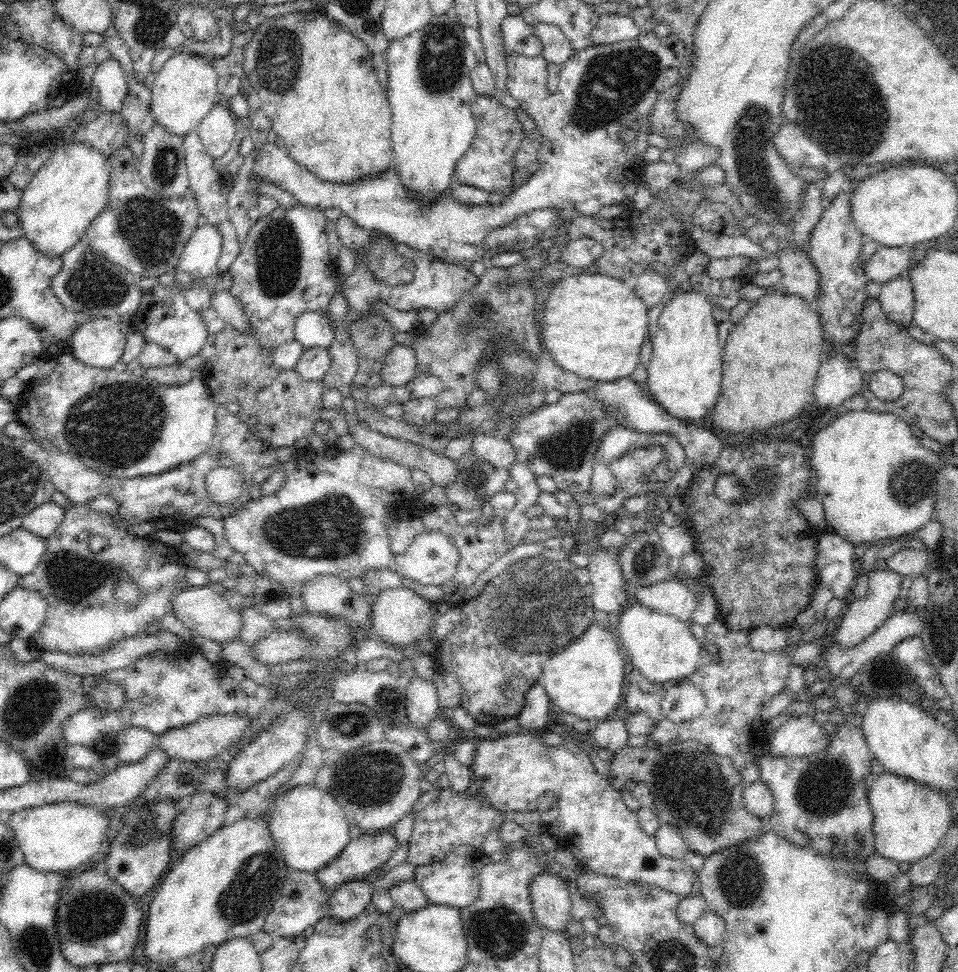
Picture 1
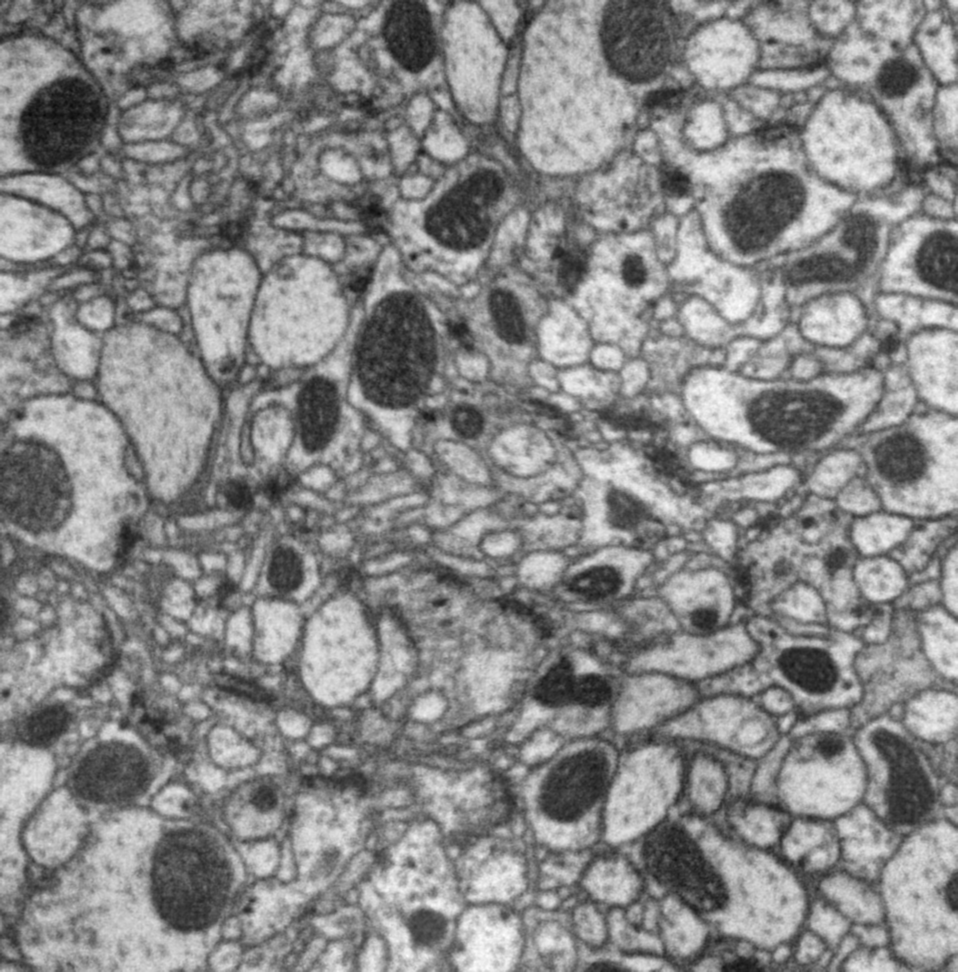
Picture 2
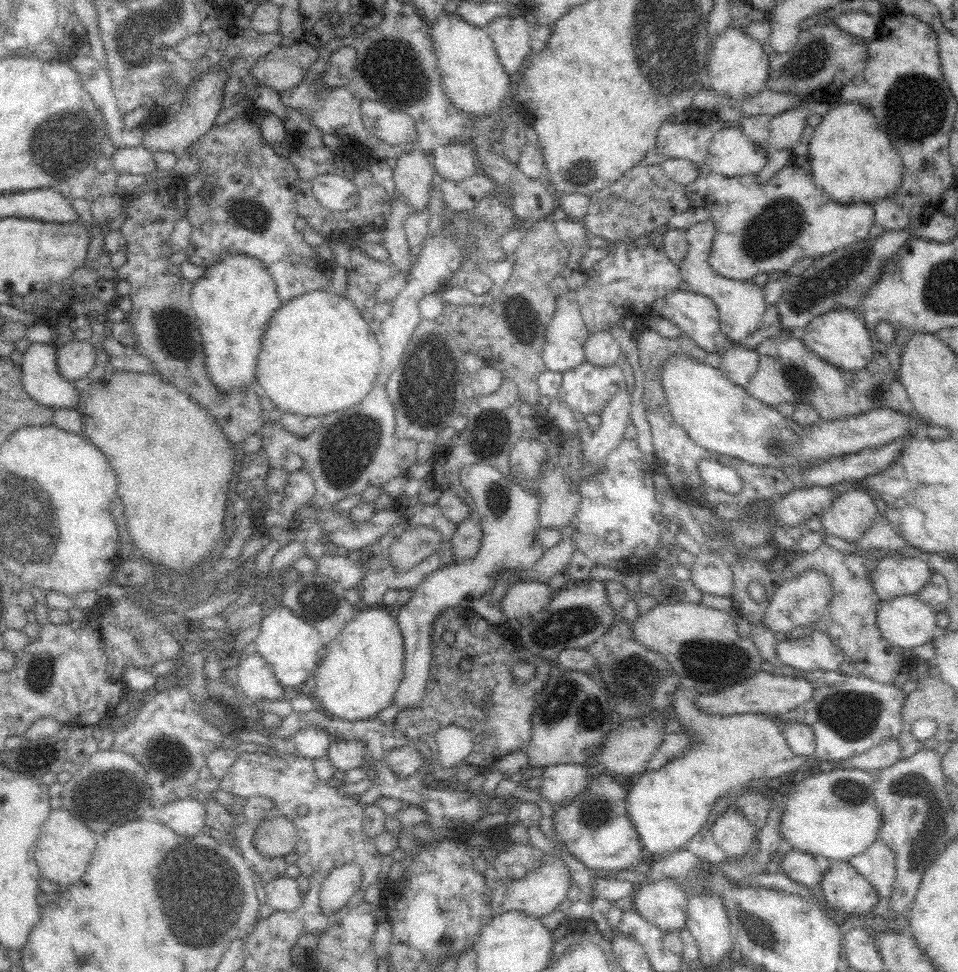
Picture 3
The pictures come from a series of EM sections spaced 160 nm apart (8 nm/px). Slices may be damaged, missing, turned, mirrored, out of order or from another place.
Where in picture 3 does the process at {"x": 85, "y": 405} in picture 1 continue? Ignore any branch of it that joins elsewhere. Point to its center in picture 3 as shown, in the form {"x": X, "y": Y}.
{"x": 713, "y": 413}

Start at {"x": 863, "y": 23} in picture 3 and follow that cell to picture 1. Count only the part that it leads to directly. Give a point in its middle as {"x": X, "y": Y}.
{"x": 109, "y": 79}

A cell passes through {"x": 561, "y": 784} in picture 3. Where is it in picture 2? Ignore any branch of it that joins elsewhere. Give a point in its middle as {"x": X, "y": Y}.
{"x": 541, "y": 746}

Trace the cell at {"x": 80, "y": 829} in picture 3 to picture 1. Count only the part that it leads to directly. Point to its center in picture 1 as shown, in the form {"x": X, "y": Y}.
{"x": 909, "y": 823}

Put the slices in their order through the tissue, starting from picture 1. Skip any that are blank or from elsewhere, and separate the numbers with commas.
1, 2, 3

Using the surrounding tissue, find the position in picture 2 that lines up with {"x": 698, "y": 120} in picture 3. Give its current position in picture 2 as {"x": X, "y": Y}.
{"x": 671, "y": 96}

